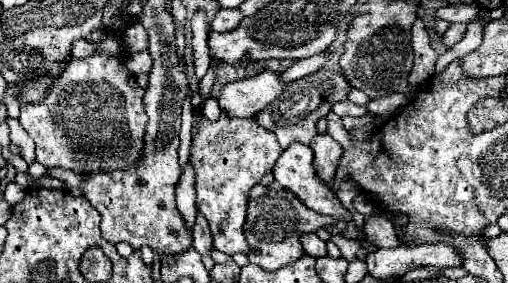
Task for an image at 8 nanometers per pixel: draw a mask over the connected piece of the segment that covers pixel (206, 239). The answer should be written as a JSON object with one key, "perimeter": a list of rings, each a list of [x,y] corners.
{"perimeter":[[[198,214],[198,218],[196,218],[194,230],[192,230],[192,238],[194,238],[194,248],[196,248],[202,256],[210,256],[210,254],[212,254],[212,250],[214,250],[212,234],[210,234],[208,222],[206,222],[204,216],[200,216],[200,214]]]}

